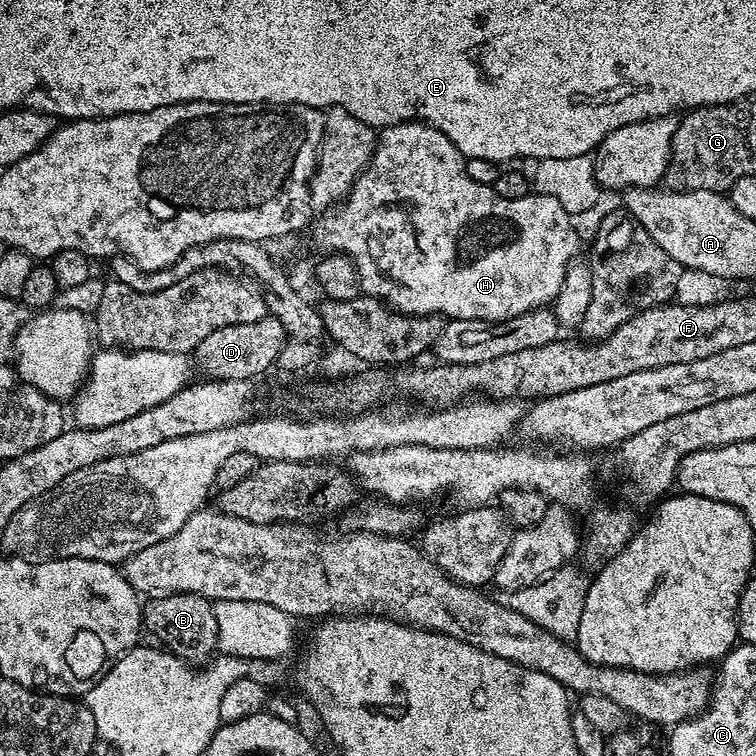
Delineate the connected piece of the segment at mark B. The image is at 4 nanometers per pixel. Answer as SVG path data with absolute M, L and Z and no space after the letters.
M193 592L156 594L149 600L152 601L149 604L147 601L142 608L143 631L157 636L167 651L193 666L203 665L217 651L218 622L214 622L213 601Z

